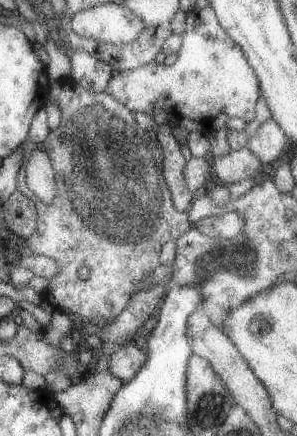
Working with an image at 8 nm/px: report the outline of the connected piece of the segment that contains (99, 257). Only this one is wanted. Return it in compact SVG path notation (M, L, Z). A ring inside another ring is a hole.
M71 79L56 85L53 97L61 111L59 126L41 144L29 140L22 144L24 160L16 187L35 203L38 214L35 230L25 239L25 244L33 254L46 256L58 264L58 273L49 279L50 283L42 293L43 299L55 309L76 314L87 321L107 318L110 322L127 308L137 291L144 291L140 290L140 285L160 264L159 253L163 244L177 240L192 224L186 211L179 212L173 204L162 173L162 150L155 133L143 129L135 121L134 112L105 91L85 90ZM36 149L42 149L49 155L56 176L56 197L49 204L37 199L26 183L26 160ZM82 266L89 269L87 280L77 277Z

